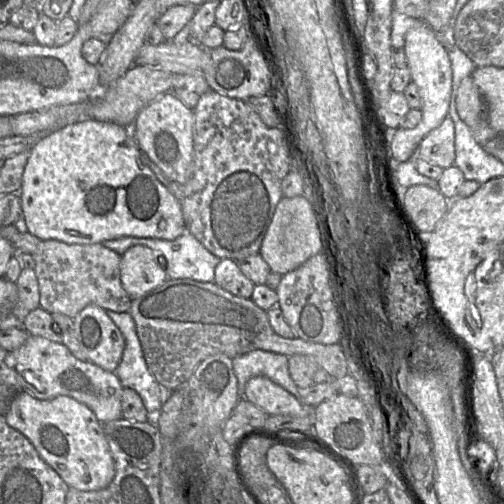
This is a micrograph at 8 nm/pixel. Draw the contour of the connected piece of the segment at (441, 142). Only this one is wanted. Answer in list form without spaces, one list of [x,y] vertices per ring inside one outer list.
[[[445,117],[437,128],[422,139],[416,149],[415,158],[423,159],[442,169],[454,165],[455,125],[451,117]]]

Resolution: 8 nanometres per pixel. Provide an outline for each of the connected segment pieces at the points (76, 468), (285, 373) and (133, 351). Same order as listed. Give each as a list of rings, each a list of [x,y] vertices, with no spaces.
[[[21,390],[4,412],[7,424],[21,432],[35,447],[40,457],[70,487],[81,491],[106,488],[115,476],[115,463],[95,413],[69,396],[40,400]]]
[[[253,350],[232,359],[238,380],[238,391],[244,397],[245,385],[255,376],[264,376],[300,399],[300,389],[290,376],[289,356],[264,350]]]
[[[106,310],[106,313],[125,339],[123,355],[114,373],[124,388],[133,389],[140,395],[148,412],[148,421],[156,422],[163,404],[173,391],[165,390],[149,371],[130,313],[117,313],[111,310]]]

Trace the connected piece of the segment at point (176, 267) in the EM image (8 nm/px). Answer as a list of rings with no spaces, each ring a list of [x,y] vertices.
[[[185,231],[181,236],[172,241],[127,236],[106,240],[101,244],[120,256],[131,246],[147,246],[155,251],[156,256],[161,254],[165,258],[165,271],[168,279],[192,279],[200,282],[214,282],[215,268],[220,262],[220,258],[209,252],[189,231]]]

